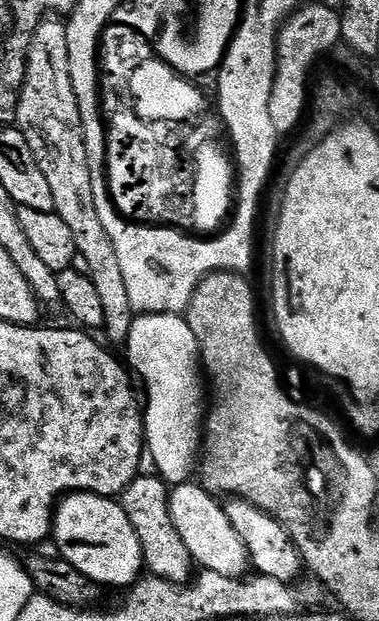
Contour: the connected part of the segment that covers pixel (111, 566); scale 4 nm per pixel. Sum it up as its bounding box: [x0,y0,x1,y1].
[52,492,143,588]

